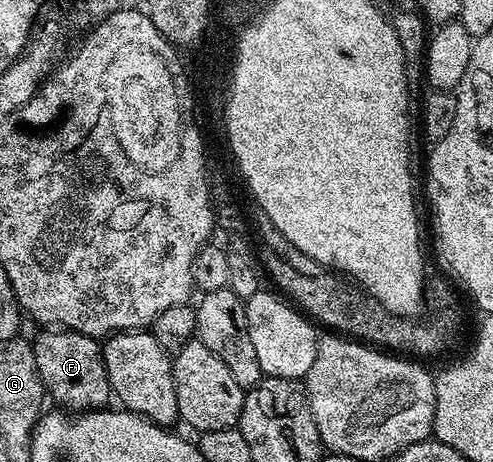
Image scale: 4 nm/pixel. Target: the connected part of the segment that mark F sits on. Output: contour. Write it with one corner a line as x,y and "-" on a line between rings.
45,328
38,338
32,339
35,352
35,368
39,368
39,380
43,380
46,395
58,402
65,412
100,410
111,402
109,377
101,355
103,346
91,336
83,336
74,330

